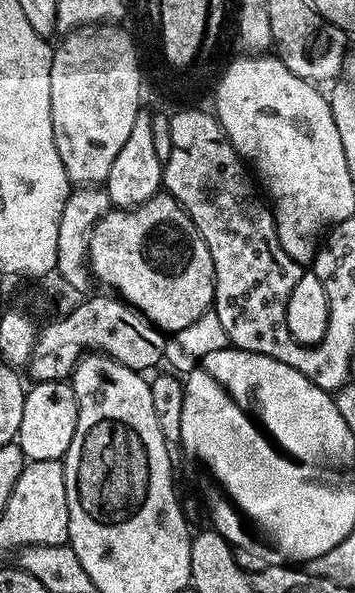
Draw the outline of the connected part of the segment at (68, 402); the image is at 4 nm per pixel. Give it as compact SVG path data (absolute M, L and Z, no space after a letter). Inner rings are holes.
M69 380L39 381L31 384L24 399L24 419L20 419L20 431L16 443L22 449L26 461L56 461L66 456L68 443L76 431L78 404Z

